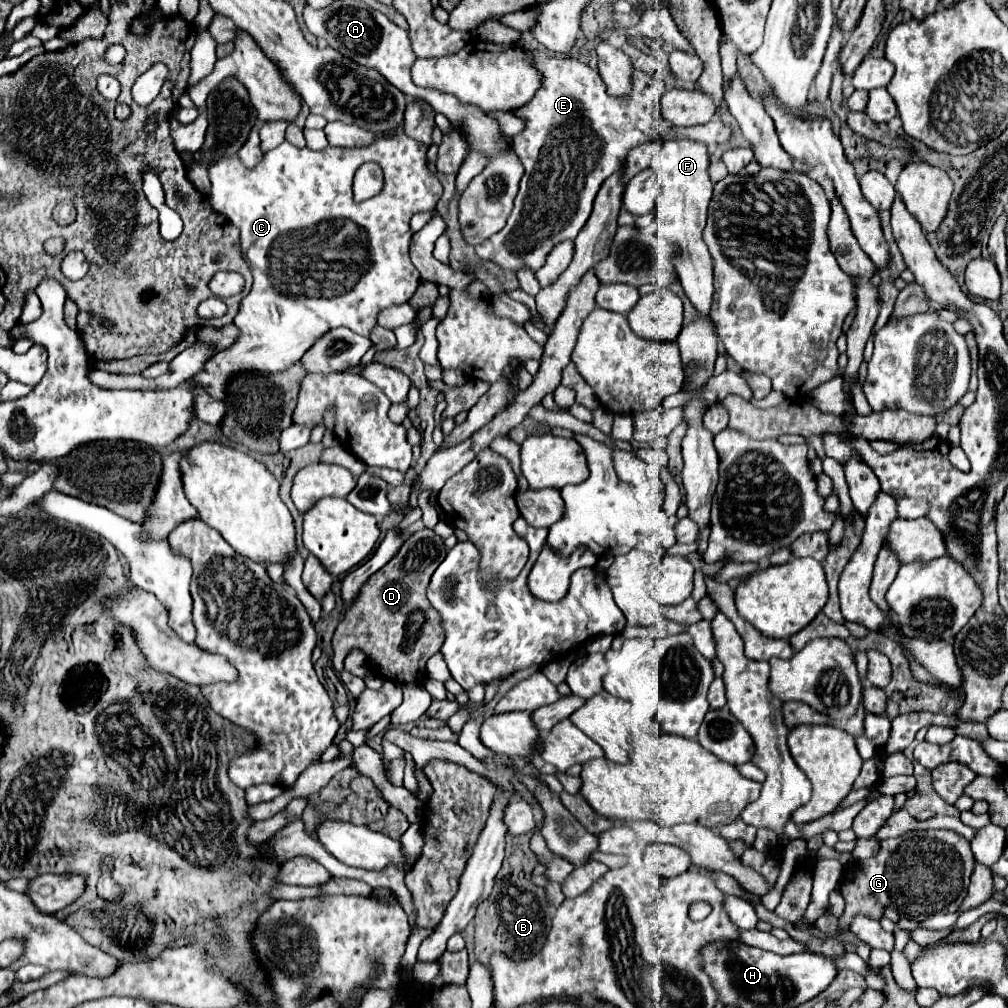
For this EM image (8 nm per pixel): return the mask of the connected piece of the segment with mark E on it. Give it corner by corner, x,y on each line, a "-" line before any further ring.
536,49
526,51
532,55
534,69
542,75
542,83
536,91
536,97
514,111
516,117
524,119
524,131
512,137
514,151
524,165
524,177
520,181
520,191
516,195
514,209
506,221
506,227
500,233
494,233
492,239
476,245
476,253
482,259
494,261
502,269
510,271
518,271
524,265
532,271
538,271
554,245
566,239
576,239
592,213
592,203
600,185
620,167
620,161
628,155
628,151
640,143
660,137
658,119
654,117
654,103
660,101
658,95
664,95
662,81
658,83
650,75
636,69
632,75
632,95
608,97
600,73
588,65
582,65
572,57
554,57

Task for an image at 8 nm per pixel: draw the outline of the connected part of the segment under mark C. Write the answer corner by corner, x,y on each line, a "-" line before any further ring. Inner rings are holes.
398,133
390,139
378,139
376,143
372,143
370,147
364,147
364,149
342,149
342,147
328,147
328,149
322,149
322,151
312,151
308,147
304,149
298,149
294,145
290,145
288,141
284,141
282,145
278,145
276,149
268,151
260,165
256,165
256,169
246,169
242,165
242,161
238,157
218,157
210,163
210,205
214,211
218,213
224,213
232,225
236,225
240,229
240,251
254,275
254,285
252,285
252,291
244,297
244,303
240,303
240,311
238,315
234,317
234,325
242,331
238,341
226,349
226,351
220,351
216,357
212,357
208,361
208,365
196,373
194,381
200,383
214,399
224,399
224,391
226,391
226,385
228,385
228,379
240,371
268,371
268,373
278,373
278,371
284,371
286,367
294,365
314,343
316,343
316,337
322,337
322,333
328,333
328,329
334,329
334,327
348,327
360,335
368,335
370,329
376,325
376,315
378,311
390,307
390,305
402,305
406,301
410,301
410,297
416,293
418,285
420,285
420,275
416,273
416,267
412,265
410,261
410,241
412,241
412,231
410,231
410,217
418,211
426,211
426,209
434,209
438,199
442,197
442,183
440,179
436,177
436,173
432,173
428,169
428,159
426,159
426,151
428,151
428,145
420,143
420,141
414,141
410,139
406,133
-
366,161
374,161
382,167
384,171
384,189
382,193
378,193
376,197
368,199
368,201
362,201
362,203
354,203
352,199
352,177
356,173
356,169
360,167
360,163
366,163

